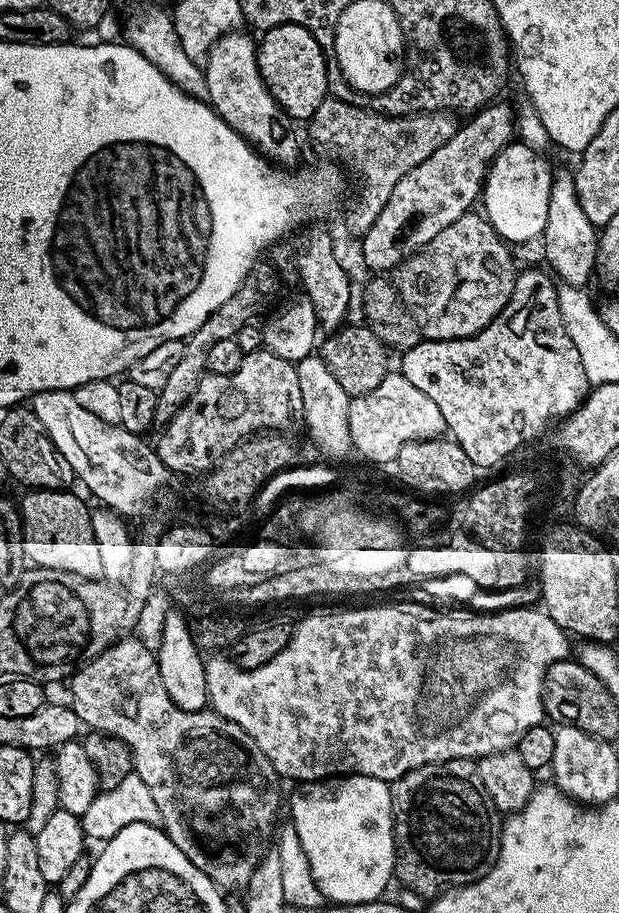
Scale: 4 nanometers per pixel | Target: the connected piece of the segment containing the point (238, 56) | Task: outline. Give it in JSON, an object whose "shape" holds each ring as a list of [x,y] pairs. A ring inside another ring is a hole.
{"shape":[[[244,30],[227,32],[208,52],[204,61],[206,100],[213,110],[229,124],[243,140],[247,140],[265,160],[276,166],[292,166],[300,156],[300,140],[296,137],[297,125],[292,116],[278,106],[274,94],[262,82],[258,70],[257,41],[251,40]]]}

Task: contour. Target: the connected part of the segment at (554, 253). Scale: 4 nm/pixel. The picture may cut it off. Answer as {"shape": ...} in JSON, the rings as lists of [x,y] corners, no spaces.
{"shape":[[[557,171],[552,177],[550,206],[546,214],[546,226],[542,237],[544,256],[549,264],[547,267],[563,283],[572,288],[584,288],[587,280],[591,276],[593,279],[597,271],[597,237],[597,225],[592,224],[590,218],[586,218],[586,210],[582,210],[582,204],[578,202],[575,175],[571,171]]]}

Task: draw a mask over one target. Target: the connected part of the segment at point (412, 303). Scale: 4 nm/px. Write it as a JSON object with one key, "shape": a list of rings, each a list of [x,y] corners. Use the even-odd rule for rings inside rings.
{"shape":[[[470,211],[458,222],[450,222],[438,238],[430,241],[421,252],[403,260],[394,270],[398,294],[418,318],[425,340],[461,340],[477,336],[507,306],[512,296],[518,275],[518,267],[512,261],[513,249],[492,229],[483,215],[476,215],[475,211]]]}

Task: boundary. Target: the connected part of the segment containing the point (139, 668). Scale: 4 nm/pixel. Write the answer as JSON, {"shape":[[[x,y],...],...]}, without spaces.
{"shape":[[[121,638],[116,643],[109,646],[105,652],[100,654],[98,658],[94,658],[85,667],[79,668],[76,675],[71,677],[72,684],[72,700],[70,706],[78,714],[81,725],[85,729],[91,730],[96,734],[113,736],[121,740],[130,750],[132,755],[132,766],[134,773],[138,778],[142,778],[142,782],[149,787],[150,794],[153,795],[154,802],[157,803],[160,811],[160,821],[166,835],[170,838],[170,842],[174,842],[174,846],[178,846],[178,850],[182,850],[182,854],[186,854],[186,858],[190,858],[190,862],[194,862],[194,866],[198,866],[198,870],[202,870],[202,874],[206,874],[206,878],[210,878],[210,882],[214,882],[217,888],[228,894],[236,894],[239,890],[247,889],[251,875],[259,866],[260,860],[266,853],[264,843],[268,839],[270,841],[274,836],[274,829],[277,827],[276,815],[280,812],[280,784],[282,785],[281,776],[276,773],[274,766],[270,766],[270,758],[266,758],[266,754],[262,754],[262,750],[258,750],[258,742],[254,742],[254,738],[250,738],[250,734],[246,734],[246,730],[242,730],[242,726],[238,726],[234,722],[230,722],[226,718],[222,718],[217,712],[205,710],[202,712],[184,712],[178,706],[174,706],[174,702],[170,698],[170,694],[166,690],[166,686],[162,682],[162,674],[160,673],[160,660],[157,653],[147,648],[140,640],[128,640],[132,638]]]}

